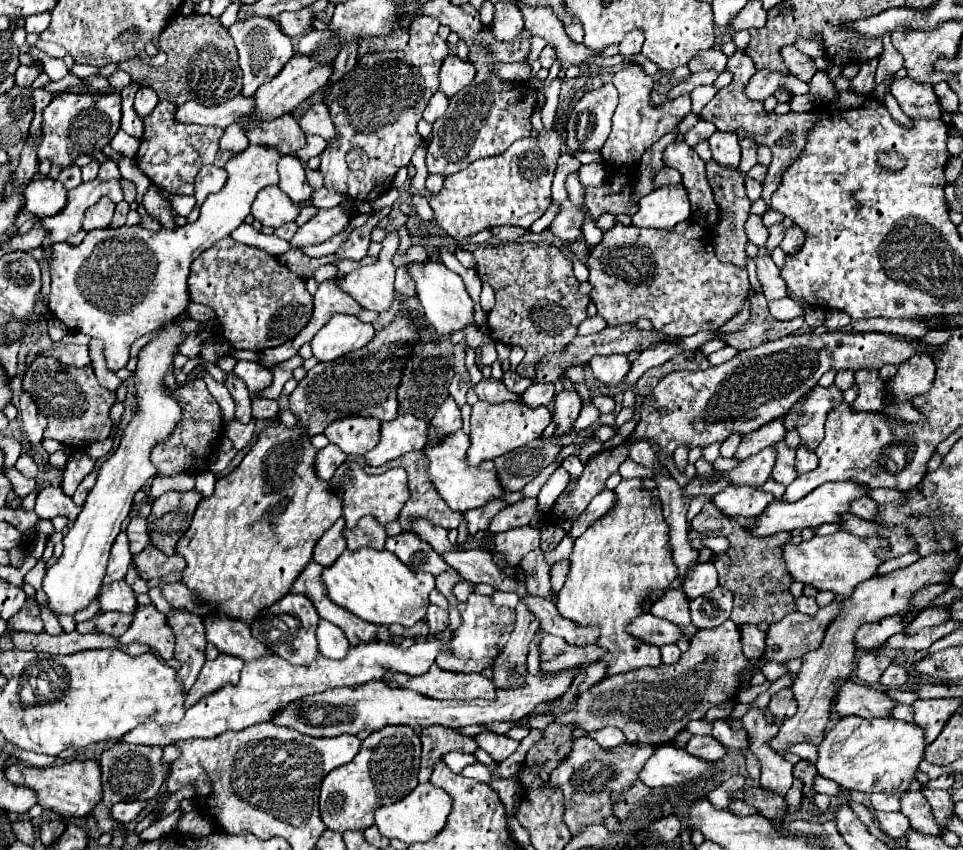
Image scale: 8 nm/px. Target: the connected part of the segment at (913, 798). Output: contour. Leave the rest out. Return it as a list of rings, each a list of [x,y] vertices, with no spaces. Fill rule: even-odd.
[[[920,790],[904,792],[902,794],[902,814],[910,820],[912,828],[920,834],[942,834],[940,824],[936,822],[934,814],[930,812],[930,804]]]

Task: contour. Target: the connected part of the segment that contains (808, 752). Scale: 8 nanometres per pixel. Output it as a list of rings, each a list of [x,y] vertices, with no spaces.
[[[798,743],[790,748],[791,753],[798,755],[803,760],[808,760],[812,763],[816,763],[818,758],[817,746],[808,743]]]

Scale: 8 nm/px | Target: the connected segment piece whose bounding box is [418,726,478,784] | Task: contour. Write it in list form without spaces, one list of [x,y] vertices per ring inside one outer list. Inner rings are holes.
[[[442,726],[424,728],[420,734],[420,740],[422,740],[422,768],[418,774],[420,784],[430,780],[430,772],[432,772],[434,764],[440,762],[444,752],[450,752],[450,750],[474,752],[478,748],[478,744],[472,738],[462,736],[456,730],[442,728]]]

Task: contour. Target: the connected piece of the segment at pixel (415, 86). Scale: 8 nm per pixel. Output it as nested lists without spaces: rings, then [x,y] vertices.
[[[430,16],[414,20],[410,26],[410,40],[400,52],[370,52],[358,58],[356,66],[348,70],[340,80],[328,84],[324,90],[324,104],[334,120],[336,138],[328,140],[320,156],[320,172],[324,176],[324,186],[334,192],[342,192],[352,200],[368,200],[382,196],[398,172],[398,168],[410,164],[410,156],[416,146],[422,142],[422,136],[416,132],[416,124],[422,118],[430,96],[440,86],[440,66],[448,54],[448,44],[438,36],[440,22]]]

